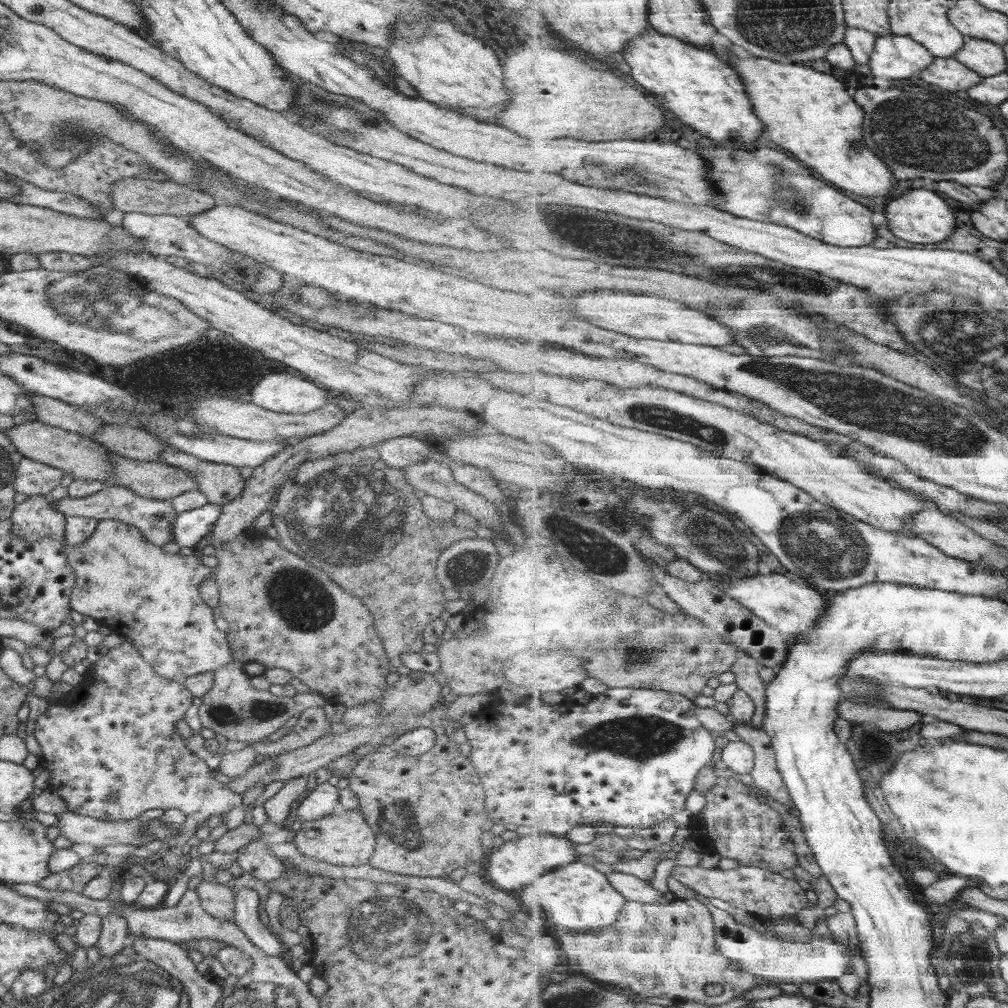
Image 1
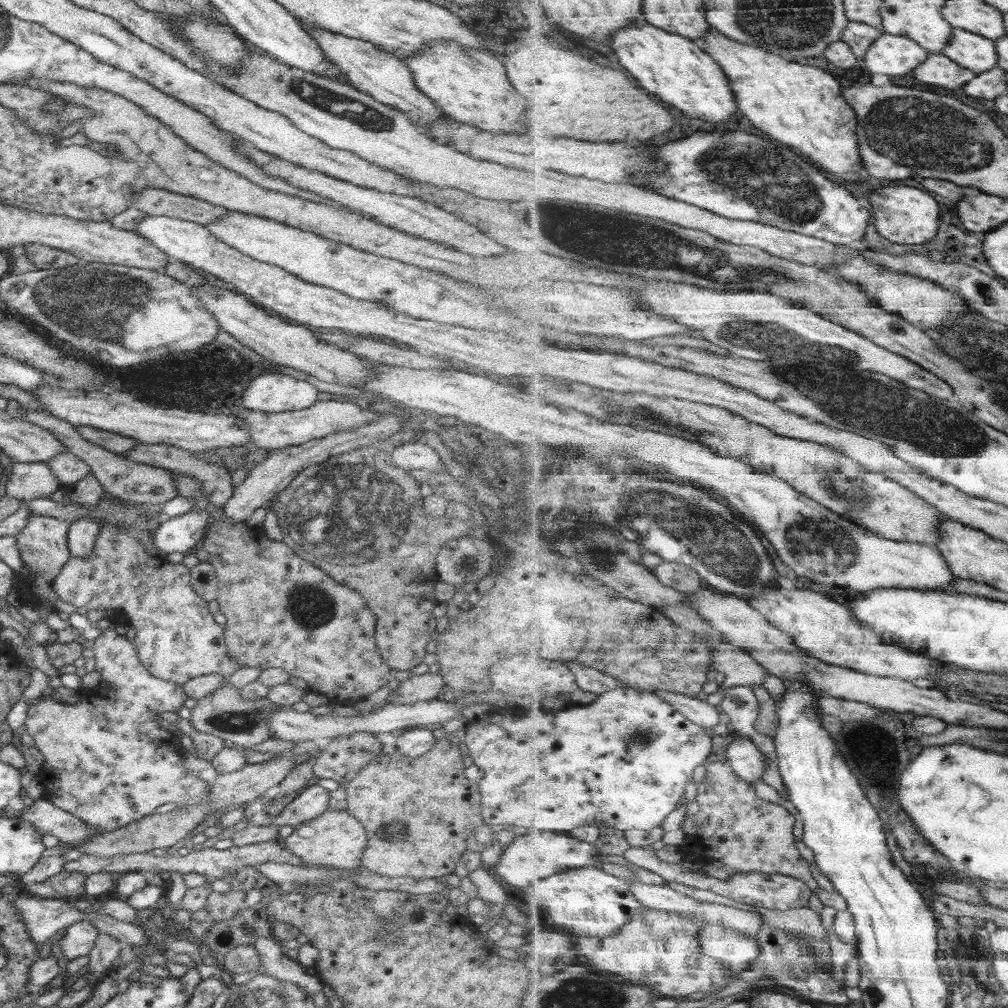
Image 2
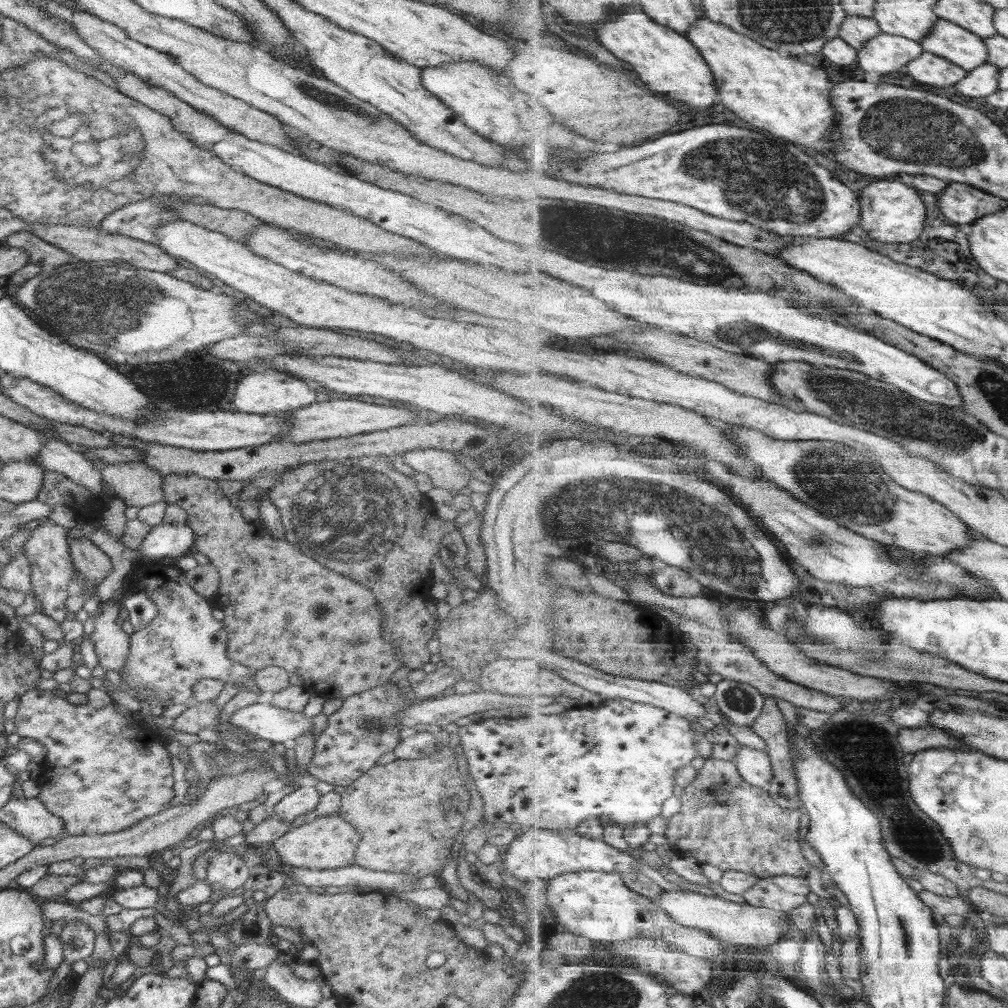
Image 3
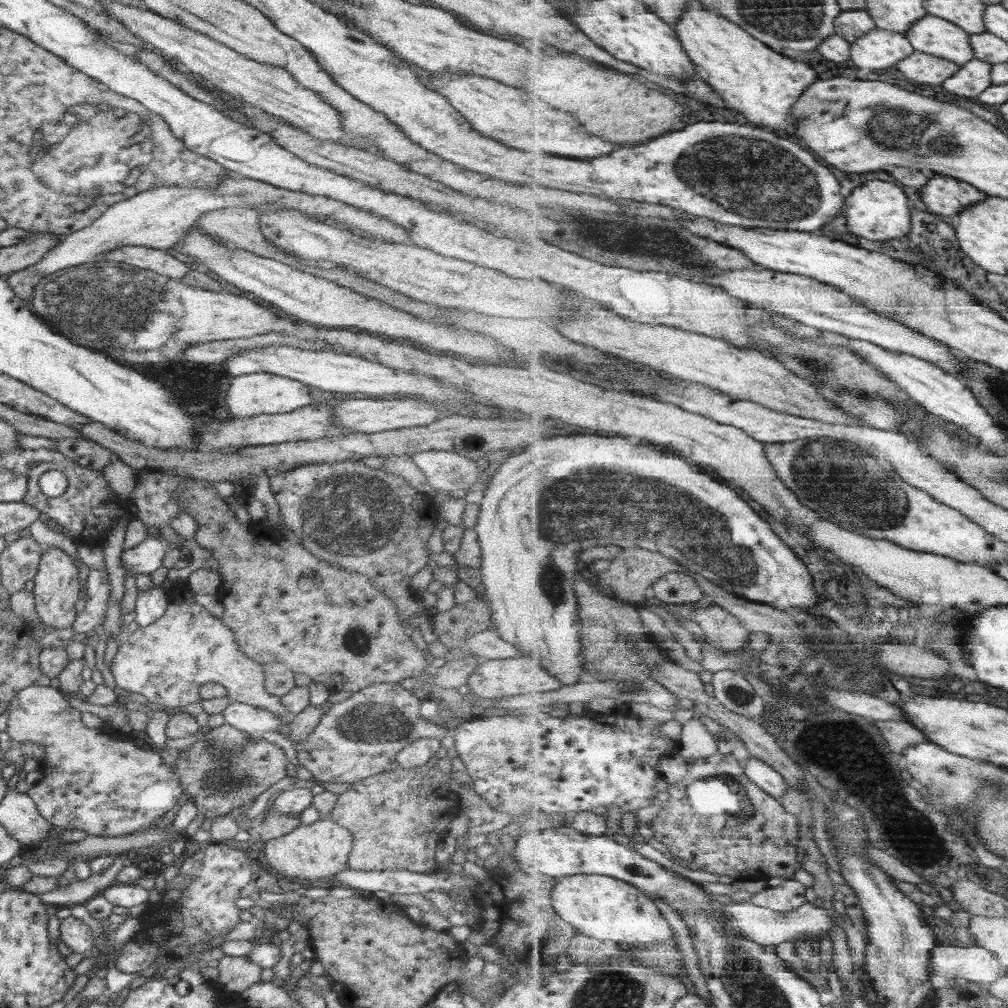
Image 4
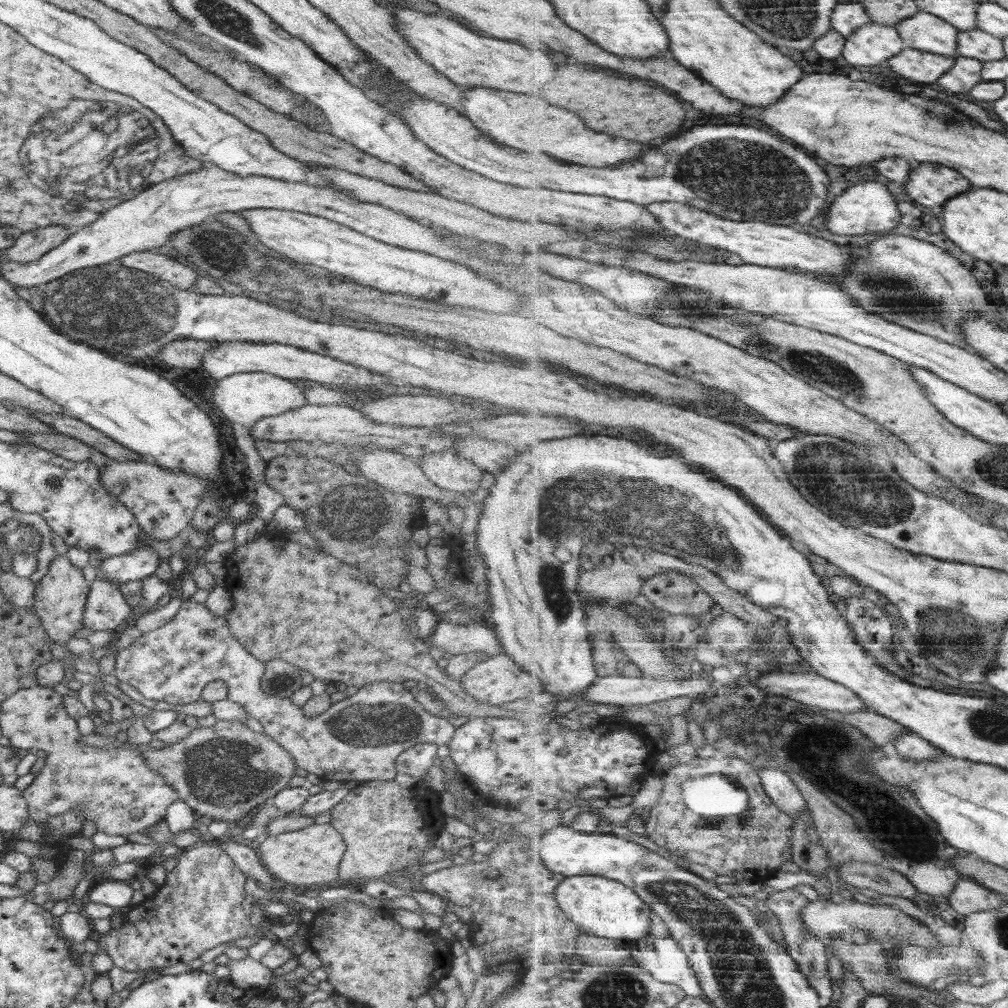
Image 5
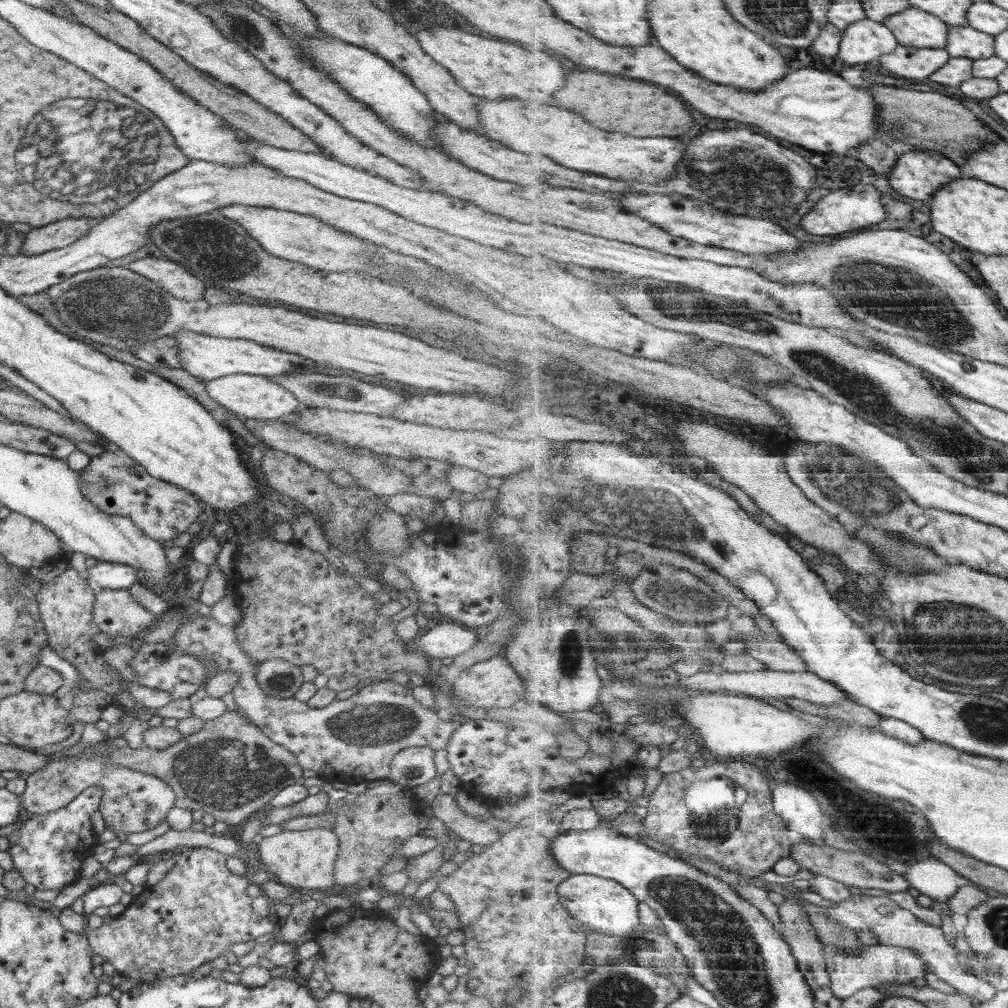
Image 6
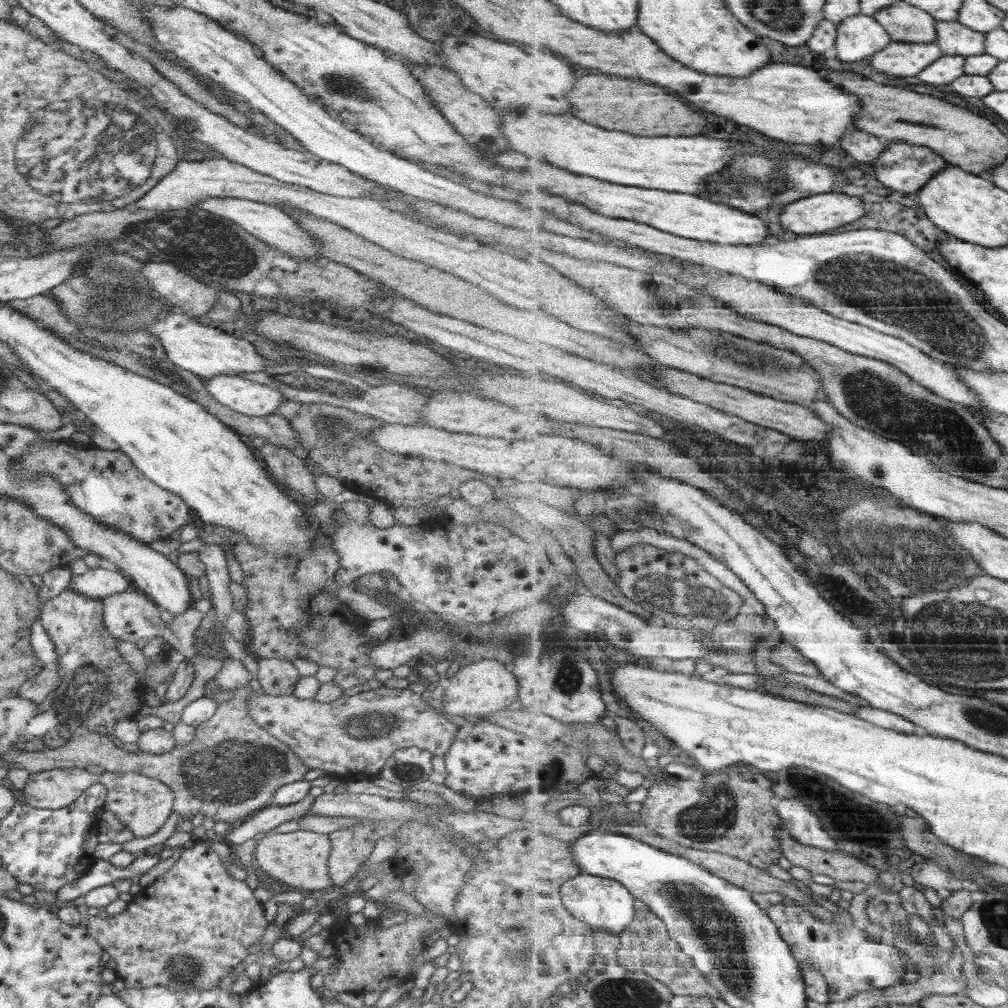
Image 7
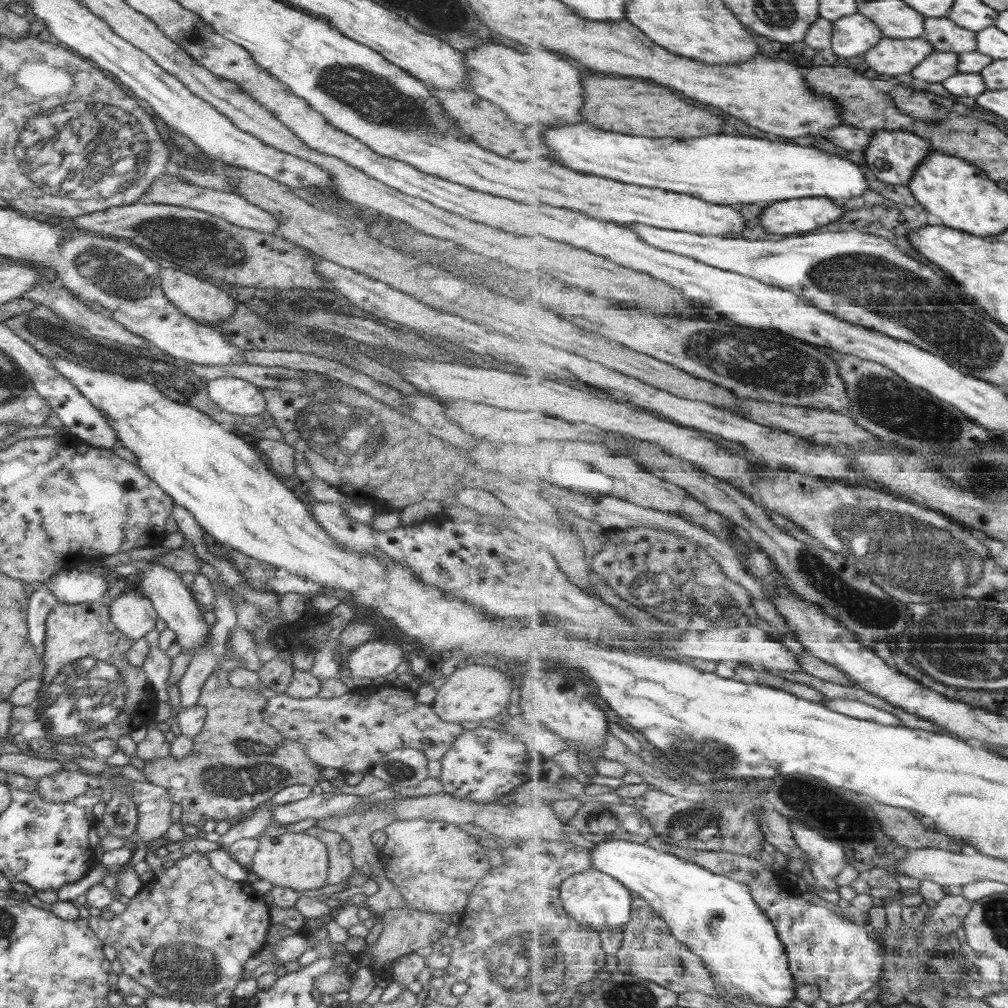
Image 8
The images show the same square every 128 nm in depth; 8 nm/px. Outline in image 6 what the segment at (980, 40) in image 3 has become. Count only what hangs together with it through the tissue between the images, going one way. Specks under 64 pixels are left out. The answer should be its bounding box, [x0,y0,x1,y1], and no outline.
[886,7,951,48]

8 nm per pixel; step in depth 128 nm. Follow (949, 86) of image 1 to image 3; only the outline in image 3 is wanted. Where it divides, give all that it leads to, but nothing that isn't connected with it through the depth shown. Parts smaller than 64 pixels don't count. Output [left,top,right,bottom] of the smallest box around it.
[905,50,969,86]

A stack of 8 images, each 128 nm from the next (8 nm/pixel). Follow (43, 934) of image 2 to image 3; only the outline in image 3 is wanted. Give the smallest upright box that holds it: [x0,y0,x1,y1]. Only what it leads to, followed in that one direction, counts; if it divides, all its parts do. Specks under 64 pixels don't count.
[40,900,108,933]

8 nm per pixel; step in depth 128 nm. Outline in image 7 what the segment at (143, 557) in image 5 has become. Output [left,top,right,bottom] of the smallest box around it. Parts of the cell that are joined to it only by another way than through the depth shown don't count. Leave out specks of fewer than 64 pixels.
[66,567,133,600]

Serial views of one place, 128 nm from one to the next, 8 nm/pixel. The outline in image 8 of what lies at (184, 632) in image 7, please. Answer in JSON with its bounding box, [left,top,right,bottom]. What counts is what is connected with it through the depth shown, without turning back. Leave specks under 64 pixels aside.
[108,589,158,641]

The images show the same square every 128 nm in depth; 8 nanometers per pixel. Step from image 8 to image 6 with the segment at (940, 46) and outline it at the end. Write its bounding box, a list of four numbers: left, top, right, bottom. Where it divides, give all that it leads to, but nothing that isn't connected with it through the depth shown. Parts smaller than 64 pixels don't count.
[948,25,996,59]

